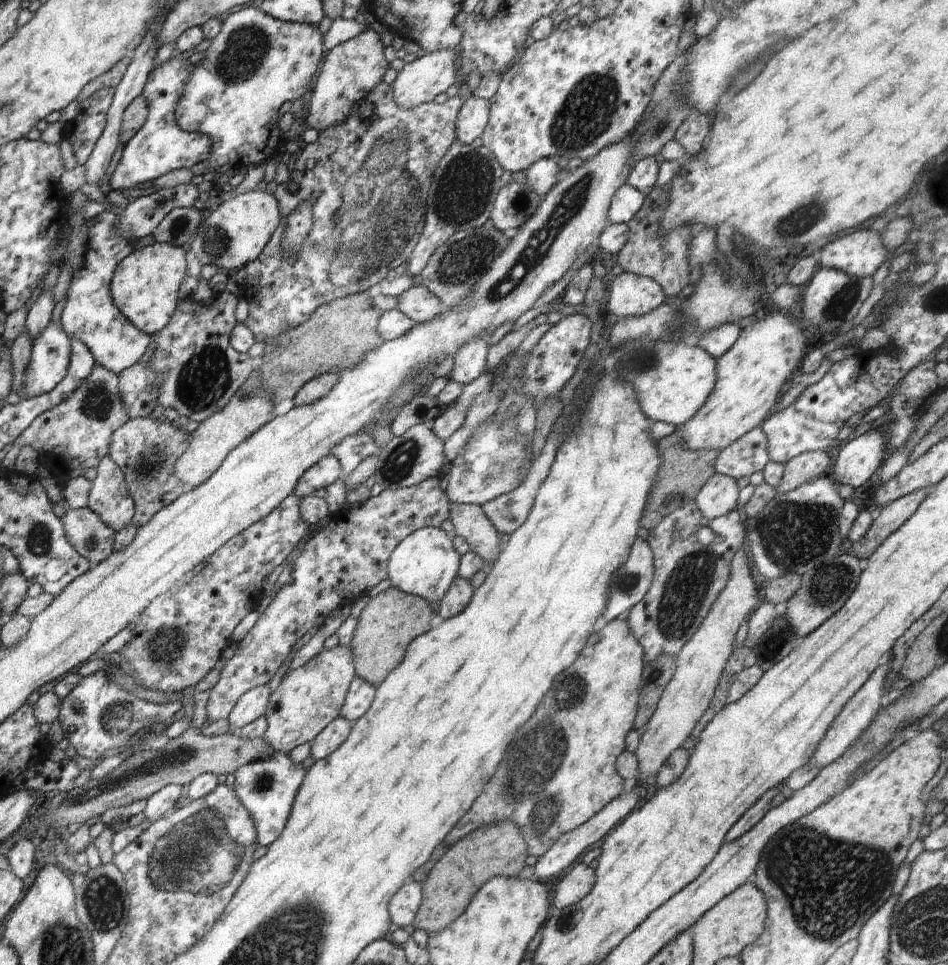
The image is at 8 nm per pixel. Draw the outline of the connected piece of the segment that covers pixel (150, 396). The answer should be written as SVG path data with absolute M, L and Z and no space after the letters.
M138 360L134 366L117 373L118 388L130 419L148 417L159 406L158 376Z

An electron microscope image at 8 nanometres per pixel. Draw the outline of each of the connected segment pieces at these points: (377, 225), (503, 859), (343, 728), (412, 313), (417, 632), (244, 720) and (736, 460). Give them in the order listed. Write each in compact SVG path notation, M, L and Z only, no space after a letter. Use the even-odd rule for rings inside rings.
M380 82L370 93L366 96L366 103L373 107L373 114L364 119L356 110L352 112L344 123L332 126L331 128L320 131L320 136L313 144L302 144L303 152L298 156L296 161L296 169L290 174L288 182L283 184L277 184L276 192L273 196L278 202L281 213L281 224L278 229L272 234L270 242L264 248L264 251L258 256L255 262L249 263L244 269L246 272L245 283L240 287L240 293L248 304L250 305L250 315L246 318L243 324L248 326L248 329L252 332L254 339L257 342L263 342L268 338L278 337L279 335L288 332L288 330L294 330L300 324L303 324L310 318L310 316L324 304L329 304L334 300L345 298L348 296L358 295L364 293L372 286L379 284L386 276L394 271L398 266L404 265L410 257L410 254L414 251L423 229L425 228L425 215L427 212L427 197L431 183L433 182L434 172L441 164L442 158L448 153L448 150L456 142L456 118L458 112L464 105L465 92L460 93L454 98L449 98L444 104L434 104L434 102L423 103L412 109L406 109L398 107L393 100L393 89L391 84ZM307 201L313 202L313 224L308 236L304 240L302 247L298 253L283 255L283 248L281 247L281 239L284 235L284 230L287 226L288 218L290 214L302 203Z
M498 821L476 829L450 846L432 868L423 883L422 905L414 918L411 930L422 930L428 937L440 932L457 920L470 905L478 890L495 877L518 877L530 859L527 847L512 821Z
M342 716L335 718L318 736L311 741L311 755L314 760L320 760L330 756L335 750L338 750L350 734L353 722Z
M419 285L406 290L398 298L396 309L408 316L415 324L424 324L437 315L446 313L450 308L442 305L434 294Z
M389 587L370 598L357 618L350 650L353 652L356 677L377 687L399 664L402 664L411 640L428 632L430 620L436 616L434 607L420 596Z
M268 684L257 686L243 694L228 716L228 724L230 724L228 733L237 734L240 728L264 716L270 695Z
M756 427L720 451L714 462L716 473L736 480L764 470L768 464L768 438L762 427Z

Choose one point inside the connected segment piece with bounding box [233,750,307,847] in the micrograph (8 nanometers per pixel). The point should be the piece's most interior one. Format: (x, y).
(267, 788)

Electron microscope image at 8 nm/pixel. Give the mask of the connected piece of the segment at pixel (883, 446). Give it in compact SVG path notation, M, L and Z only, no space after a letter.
M871 430L841 447L829 474L836 484L848 484L855 489L878 472L888 455L888 440Z

